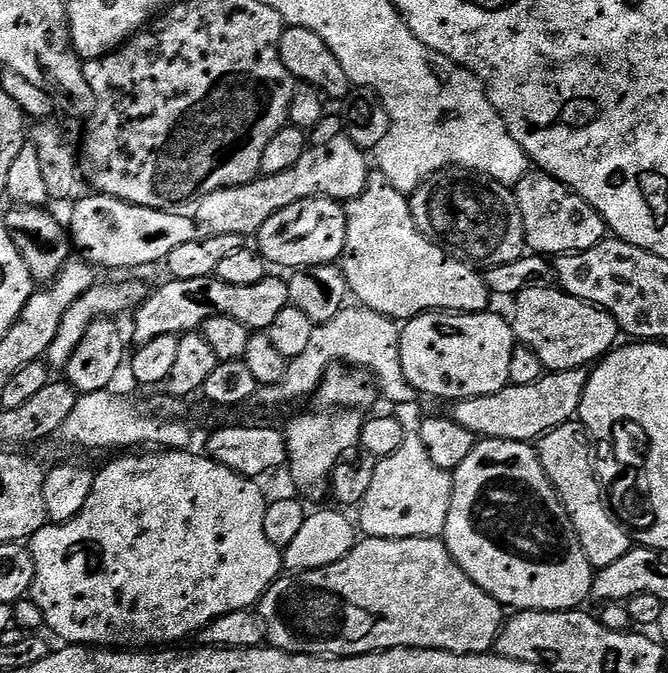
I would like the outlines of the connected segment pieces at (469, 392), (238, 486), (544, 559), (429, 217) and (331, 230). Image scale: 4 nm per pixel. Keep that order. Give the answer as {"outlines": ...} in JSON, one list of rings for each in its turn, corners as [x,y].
{"outlines":[[[[492,310],[486,312],[423,312],[422,315],[413,316],[411,320],[407,321],[400,329],[401,360],[403,373],[409,379],[410,385],[424,396],[437,396],[438,399],[450,400],[449,402],[478,398],[480,395],[496,394],[507,387],[509,385],[508,379],[510,378],[510,357],[518,347],[518,341],[516,333],[512,330],[511,323],[505,317],[503,320],[502,317],[495,316],[494,312]]],[[[156,450],[153,456],[136,456],[140,454],[120,454],[117,460],[112,460],[104,469],[99,469],[94,478],[94,486],[90,490],[90,498],[86,498],[86,506],[82,506],[82,510],[74,518],[70,518],[70,522],[62,522],[61,524],[53,524],[51,522],[44,525],[42,530],[38,530],[32,535],[30,547],[32,549],[32,557],[34,558],[34,582],[32,583],[32,591],[30,599],[38,606],[38,610],[42,610],[42,618],[44,619],[44,628],[52,631],[54,635],[68,646],[95,646],[98,648],[107,648],[109,650],[148,650],[153,646],[172,646],[175,640],[184,640],[187,636],[195,637],[207,624],[212,620],[222,618],[226,614],[230,614],[234,610],[255,609],[259,605],[260,599],[266,594],[266,590],[280,579],[282,575],[282,552],[281,549],[274,546],[274,542],[270,542],[270,538],[266,538],[266,510],[269,501],[264,500],[264,492],[259,488],[255,479],[247,476],[239,476],[234,470],[230,470],[226,466],[220,465],[211,459],[208,454],[195,456],[192,450]]],[[[481,439],[470,450],[470,455],[462,466],[458,466],[452,477],[452,501],[450,502],[450,514],[446,518],[446,526],[442,537],[448,546],[448,552],[456,559],[456,564],[467,576],[486,594],[490,594],[497,602],[504,605],[508,610],[523,610],[525,612],[570,612],[581,607],[580,604],[586,601],[592,594],[592,577],[594,569],[592,563],[586,558],[586,554],[580,545],[580,539],[576,536],[576,531],[572,528],[570,518],[566,514],[560,496],[556,488],[550,482],[546,470],[542,470],[539,451],[531,443],[512,440]]],[[[443,168],[418,185],[411,193],[412,217],[427,240],[439,244],[445,252],[473,265],[491,266],[514,262],[525,255],[522,210],[518,210],[516,193],[509,185],[494,182],[494,178],[467,168]]],[[[315,196],[294,202],[294,206],[278,210],[278,214],[274,214],[274,218],[270,218],[266,226],[260,228],[258,251],[269,265],[281,264],[287,270],[337,263],[344,255],[347,221],[348,213],[341,201]]]]}

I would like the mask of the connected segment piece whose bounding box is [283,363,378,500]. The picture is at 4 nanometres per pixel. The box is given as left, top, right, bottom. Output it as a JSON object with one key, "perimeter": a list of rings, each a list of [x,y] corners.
{"perimeter":[[[335,363],[324,375],[324,381],[314,393],[316,412],[296,416],[283,429],[288,447],[286,471],[292,475],[301,497],[320,500],[330,488],[332,471],[345,459],[344,456],[360,443],[360,431],[366,417],[373,411],[378,400],[378,387],[371,372],[362,368]]]}

